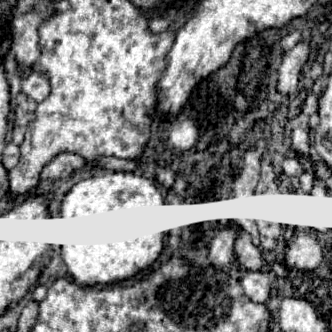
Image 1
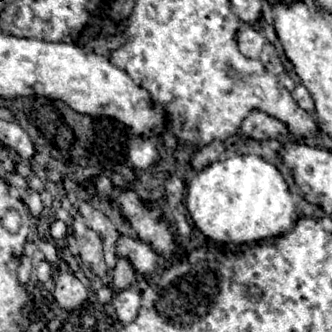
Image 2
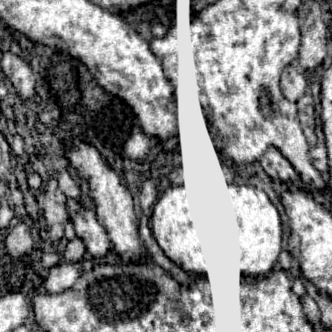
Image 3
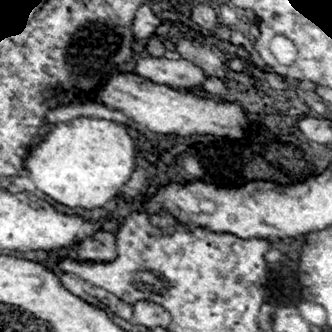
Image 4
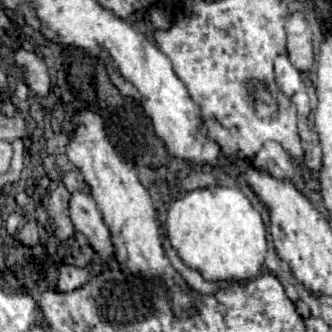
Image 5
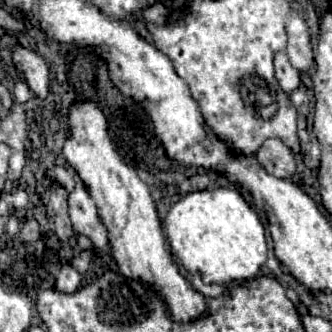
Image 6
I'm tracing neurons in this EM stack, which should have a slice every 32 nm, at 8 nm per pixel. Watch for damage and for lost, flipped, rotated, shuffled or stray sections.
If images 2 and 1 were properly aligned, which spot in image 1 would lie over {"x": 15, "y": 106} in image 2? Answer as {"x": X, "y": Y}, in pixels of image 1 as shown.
{"x": 279, "y": 35}

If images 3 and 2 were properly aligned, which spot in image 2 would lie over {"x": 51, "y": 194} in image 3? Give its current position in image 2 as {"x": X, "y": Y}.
{"x": 79, "y": 235}

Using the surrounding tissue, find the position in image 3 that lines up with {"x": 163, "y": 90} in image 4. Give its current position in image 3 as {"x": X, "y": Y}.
{"x": 102, "y": 219}

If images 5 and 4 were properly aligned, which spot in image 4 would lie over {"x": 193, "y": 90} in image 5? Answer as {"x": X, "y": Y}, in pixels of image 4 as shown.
{"x": 205, "y": 237}

